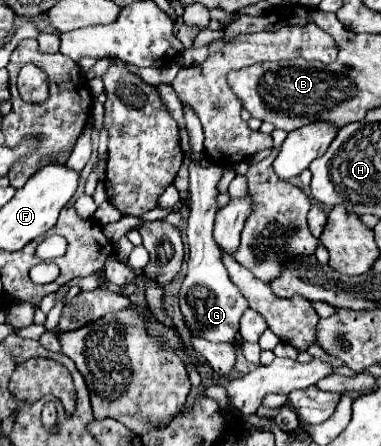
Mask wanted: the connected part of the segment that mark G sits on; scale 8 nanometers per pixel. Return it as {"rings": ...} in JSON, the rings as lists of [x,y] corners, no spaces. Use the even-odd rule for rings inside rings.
{"rings":[[[182,130],[180,132],[180,146],[182,146],[182,150],[184,150],[184,155],[190,159],[190,188],[188,188],[188,194],[190,194],[190,200],[188,200],[188,206],[190,206],[190,218],[188,218],[188,246],[190,246],[190,254],[188,254],[188,272],[186,272],[186,278],[184,278],[184,284],[182,284],[182,290],[180,290],[180,310],[182,310],[182,316],[184,316],[184,320],[186,320],[186,324],[192,328],[192,330],[196,330],[198,332],[198,336],[202,336],[202,338],[206,338],[206,340],[210,340],[210,342],[234,342],[236,340],[236,334],[238,334],[238,320],[240,320],[240,316],[242,316],[242,312],[248,308],[248,304],[246,304],[246,298],[242,296],[242,292],[230,282],[230,278],[228,278],[228,272],[226,272],[226,268],[224,268],[224,264],[222,264],[222,260],[220,260],[220,250],[218,250],[218,246],[214,244],[214,238],[212,238],[212,226],[214,226],[214,216],[216,216],[216,212],[218,212],[218,202],[216,202],[216,198],[220,196],[220,192],[218,192],[218,182],[220,182],[220,178],[222,178],[223,167],[222,166],[210,166],[210,168],[202,168],[202,166],[196,166],[194,162],[192,162],[192,158],[190,158],[190,143],[189,143],[189,134],[186,130]]]}

